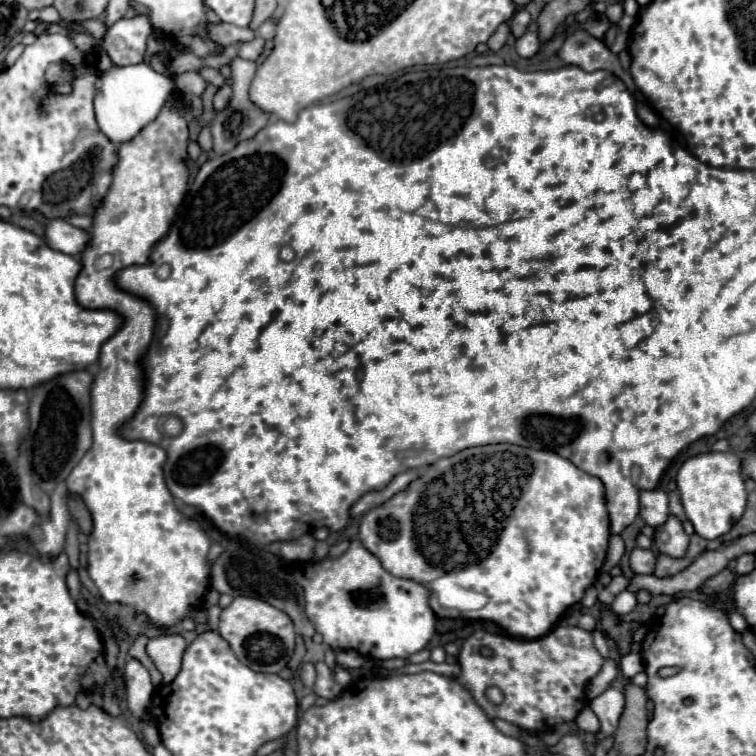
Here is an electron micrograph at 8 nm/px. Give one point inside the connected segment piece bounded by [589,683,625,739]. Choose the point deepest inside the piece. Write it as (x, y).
(608, 706)

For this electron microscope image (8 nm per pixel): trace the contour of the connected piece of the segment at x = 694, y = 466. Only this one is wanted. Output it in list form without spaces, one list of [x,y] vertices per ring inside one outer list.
[[[733,451],[699,453],[695,457],[689,457],[677,473],[677,487],[687,519],[693,523],[695,533],[705,539],[717,539],[729,533],[733,523],[745,511],[747,493],[743,487],[741,457]]]

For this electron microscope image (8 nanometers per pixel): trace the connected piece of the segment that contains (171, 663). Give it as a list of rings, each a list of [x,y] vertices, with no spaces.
[[[159,635],[147,643],[147,653],[163,673],[163,683],[171,683],[179,673],[185,647],[187,643],[181,635]]]

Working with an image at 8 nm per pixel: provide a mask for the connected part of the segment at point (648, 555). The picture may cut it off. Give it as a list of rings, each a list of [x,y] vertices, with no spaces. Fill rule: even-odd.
[[[639,547],[633,549],[631,559],[629,559],[633,573],[653,573],[655,561],[657,561],[657,557],[655,557],[653,551],[649,551],[649,549],[639,549]]]

